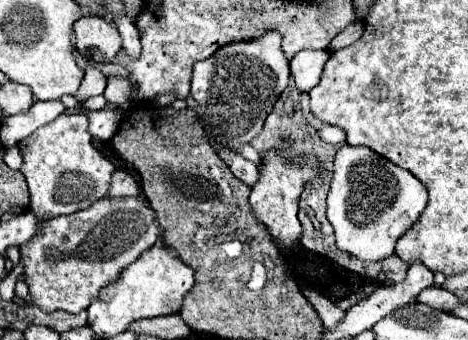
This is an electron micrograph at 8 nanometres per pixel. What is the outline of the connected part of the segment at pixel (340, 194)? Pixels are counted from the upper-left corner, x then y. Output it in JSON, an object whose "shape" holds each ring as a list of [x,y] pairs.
{"shape":[[[344,144],[334,158],[334,178],[328,192],[328,220],[334,226],[336,248],[352,258],[380,262],[394,254],[396,240],[426,208],[426,188],[408,170],[368,152]]]}

